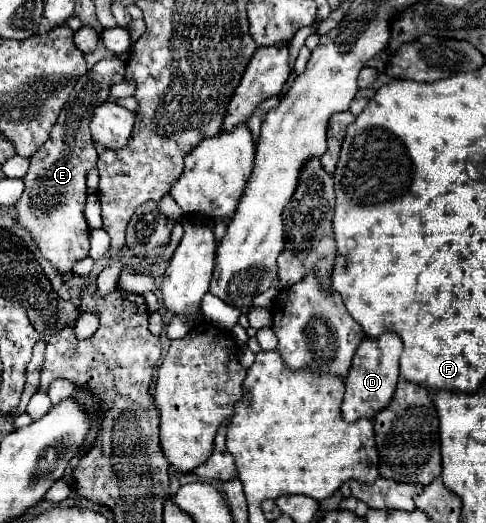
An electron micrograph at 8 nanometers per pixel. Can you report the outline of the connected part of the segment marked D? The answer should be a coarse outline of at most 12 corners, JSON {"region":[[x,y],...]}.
{"region":[[363,338],[345,378],[343,418],[391,402],[403,342]]}

